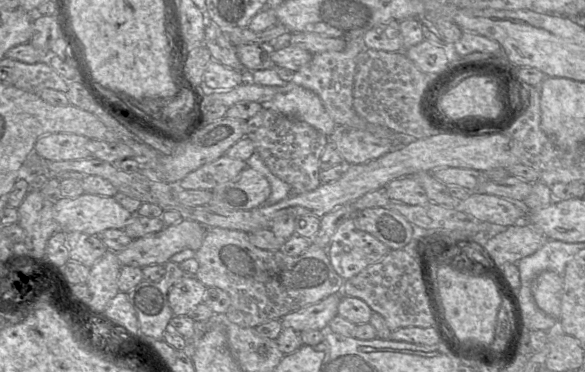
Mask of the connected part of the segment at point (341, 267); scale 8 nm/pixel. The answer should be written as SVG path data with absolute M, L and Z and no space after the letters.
M353 216L337 228L327 251L336 272L344 280L348 280L384 258L390 248L361 230Z

